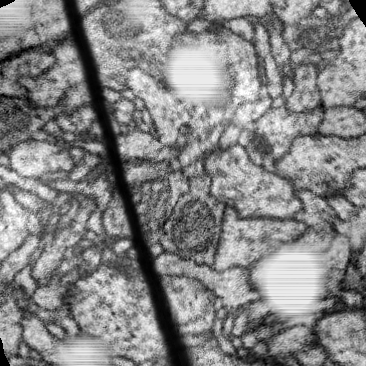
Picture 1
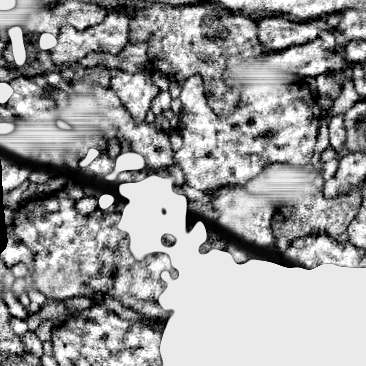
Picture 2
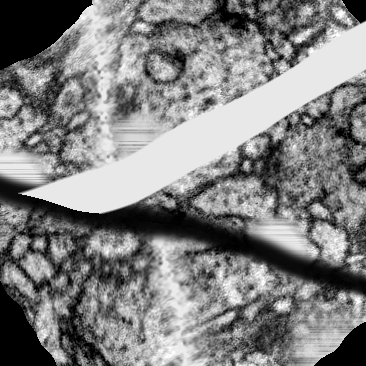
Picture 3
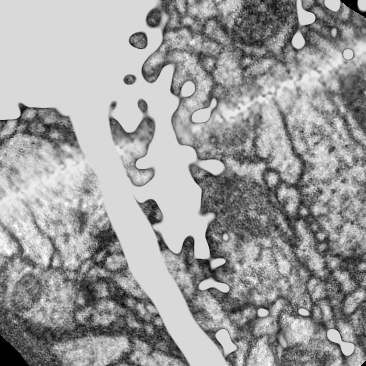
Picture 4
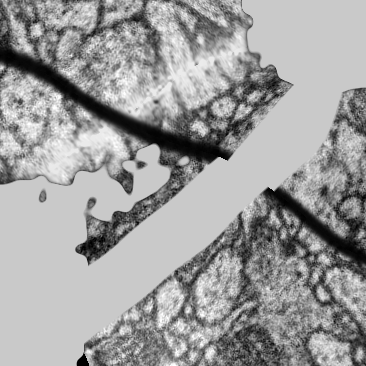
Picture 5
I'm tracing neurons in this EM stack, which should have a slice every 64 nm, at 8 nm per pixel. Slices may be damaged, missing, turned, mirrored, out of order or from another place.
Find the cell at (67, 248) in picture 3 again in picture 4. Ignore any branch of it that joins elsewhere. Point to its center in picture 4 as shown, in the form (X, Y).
(317, 291)

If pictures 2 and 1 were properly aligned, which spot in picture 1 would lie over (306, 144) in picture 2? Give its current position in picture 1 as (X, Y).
(253, 77)

